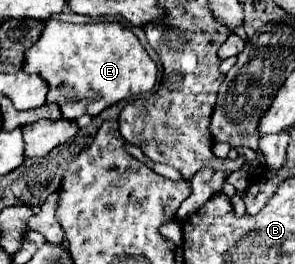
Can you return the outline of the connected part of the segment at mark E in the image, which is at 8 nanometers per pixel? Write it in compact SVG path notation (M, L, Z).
M56 18L46 20L44 34L28 50L24 68L30 74L40 72L48 80L48 102L56 102L68 120L82 114L96 116L120 100L140 96L152 90L158 78L156 62L128 28L120 24L66 24Z

